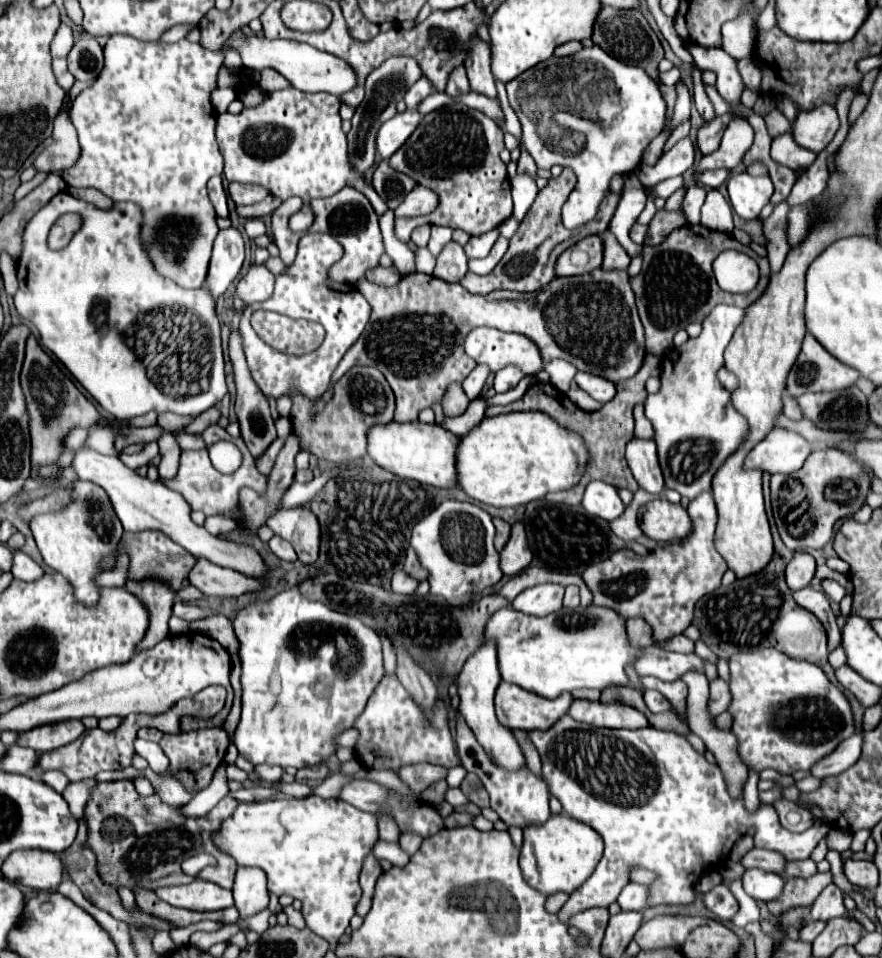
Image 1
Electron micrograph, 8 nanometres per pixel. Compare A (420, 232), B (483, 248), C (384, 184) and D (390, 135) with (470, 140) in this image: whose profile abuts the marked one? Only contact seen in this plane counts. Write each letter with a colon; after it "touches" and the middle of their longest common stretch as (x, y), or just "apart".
A: touches (418, 226)
B: touches (483, 233)
C: touches (402, 172)
D: touches (407, 138)

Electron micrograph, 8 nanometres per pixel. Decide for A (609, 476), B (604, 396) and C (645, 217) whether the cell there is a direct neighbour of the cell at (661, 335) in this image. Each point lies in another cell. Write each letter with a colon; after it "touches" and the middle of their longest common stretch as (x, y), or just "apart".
A: touches (654, 355)
B: apart
C: apart

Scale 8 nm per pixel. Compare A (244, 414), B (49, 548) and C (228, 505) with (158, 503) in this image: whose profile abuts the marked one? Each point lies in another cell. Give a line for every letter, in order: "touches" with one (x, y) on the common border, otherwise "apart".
A: apart
B: touches (108, 499)
C: touches (179, 494)

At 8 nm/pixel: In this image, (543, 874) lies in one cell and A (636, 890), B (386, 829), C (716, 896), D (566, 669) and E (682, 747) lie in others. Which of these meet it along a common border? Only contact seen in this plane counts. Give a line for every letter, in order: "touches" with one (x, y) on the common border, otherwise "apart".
A: apart
B: apart
C: apart
D: apart
E: touches (602, 845)

